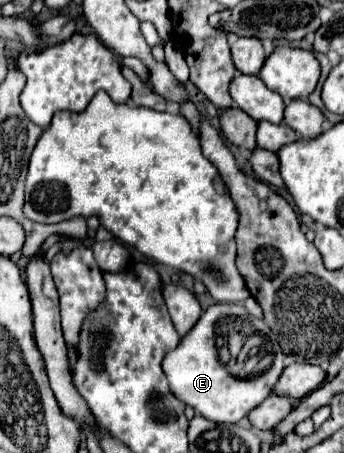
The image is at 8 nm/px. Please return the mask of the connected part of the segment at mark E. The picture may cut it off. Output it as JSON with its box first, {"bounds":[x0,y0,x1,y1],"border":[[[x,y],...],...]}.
{"bounds":[163,304,283,424],"border":[[[213,304],[209,306],[201,318],[197,320],[195,328],[191,328],[185,338],[179,340],[179,346],[169,350],[163,360],[163,372],[169,380],[171,392],[181,398],[185,404],[193,406],[197,414],[205,416],[207,420],[213,420],[217,424],[235,424],[243,416],[249,414],[255,406],[259,406],[269,394],[271,386],[277,382],[281,370],[283,370],[283,360],[275,358],[271,368],[265,370],[259,376],[233,376],[225,370],[225,366],[219,362],[217,356],[217,346],[215,346],[215,322],[223,316],[239,316],[247,314],[241,304]]]}

